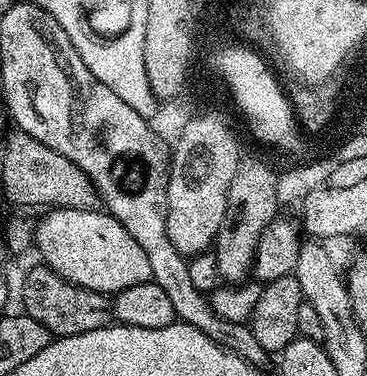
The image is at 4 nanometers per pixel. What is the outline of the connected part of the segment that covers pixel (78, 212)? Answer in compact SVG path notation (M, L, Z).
M49 208L48 213L34 225L34 246L41 253L43 264L54 270L59 277L74 283L78 287L86 287L90 291L115 295L121 293L126 287L135 285L146 285L152 281L150 271L150 259L146 259L146 251L138 247L138 242L134 240L134 235L118 223L112 214L107 211L94 209L58 209Z

